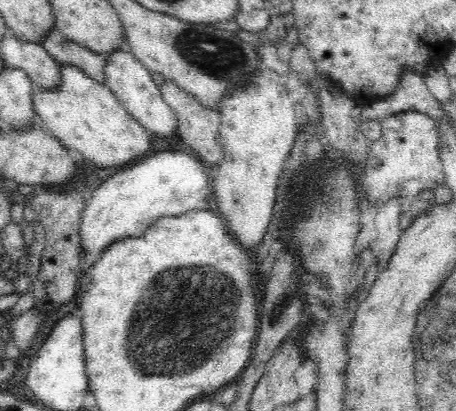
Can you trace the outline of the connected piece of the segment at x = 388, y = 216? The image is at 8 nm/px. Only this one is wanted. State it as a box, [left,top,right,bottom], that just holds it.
[368,197,403,270]

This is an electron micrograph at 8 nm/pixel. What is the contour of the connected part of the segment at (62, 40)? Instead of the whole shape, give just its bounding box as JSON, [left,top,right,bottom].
[41,27,109,84]

